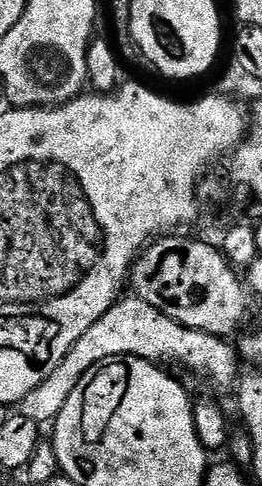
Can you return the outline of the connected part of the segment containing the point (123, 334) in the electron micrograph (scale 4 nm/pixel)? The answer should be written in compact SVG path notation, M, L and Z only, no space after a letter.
M123 297L116 301L109 313L105 313L105 317L101 317L101 321L93 325L93 329L85 332L85 337L81 337L81 341L77 341L73 349L69 349L65 361L61 361L61 365L57 365L57 369L53 369L53 373L49 373L49 377L45 377L45 381L41 381L37 389L33 389L33 393L26 395L17 404L18 414L30 417L41 425L54 424L61 409L65 409L65 401L69 401L69 393L77 389L77 381L81 381L85 373L89 373L89 369L97 365L97 361L122 355L136 355L142 359L162 361L164 364L180 363L181 366L212 379L219 387L234 385L235 378L239 375L241 359L236 348L227 344L230 342L226 338L189 329L165 317L165 313L153 309L149 301L138 297L130 298Z

